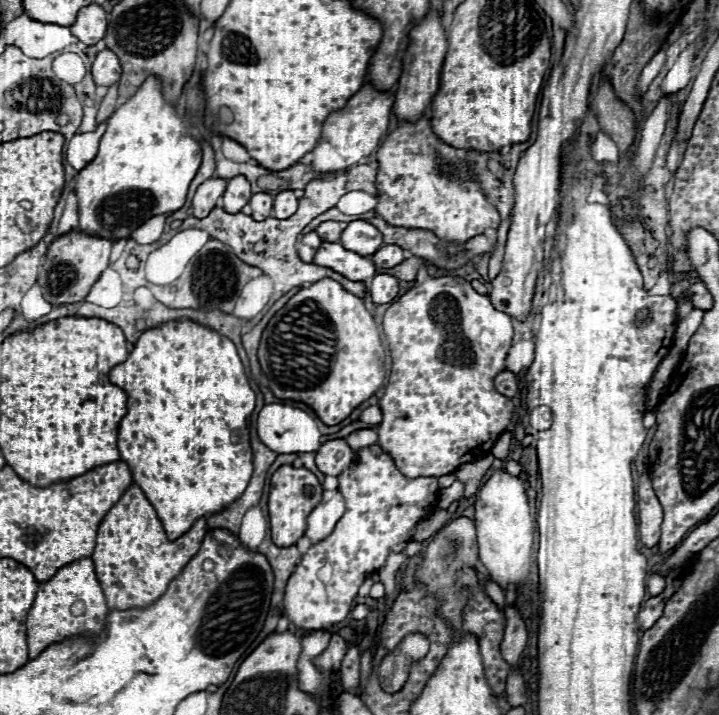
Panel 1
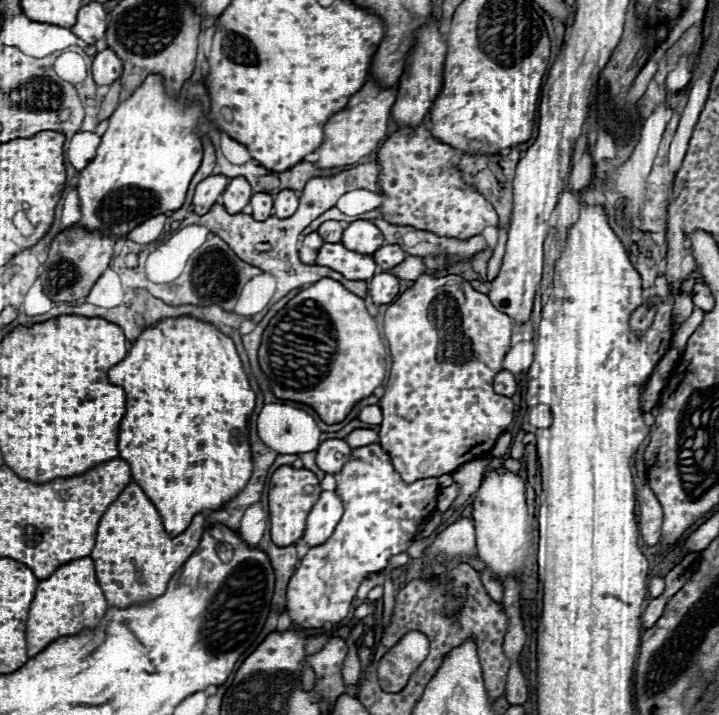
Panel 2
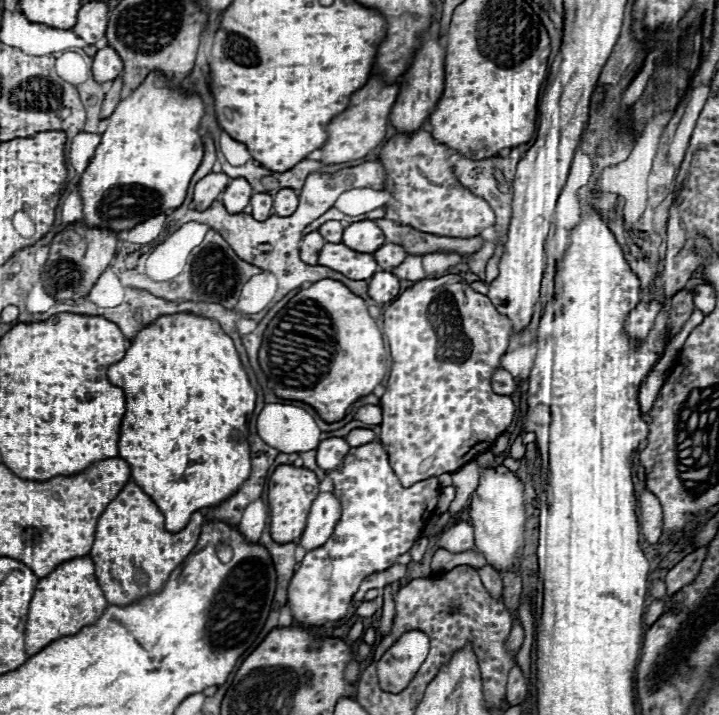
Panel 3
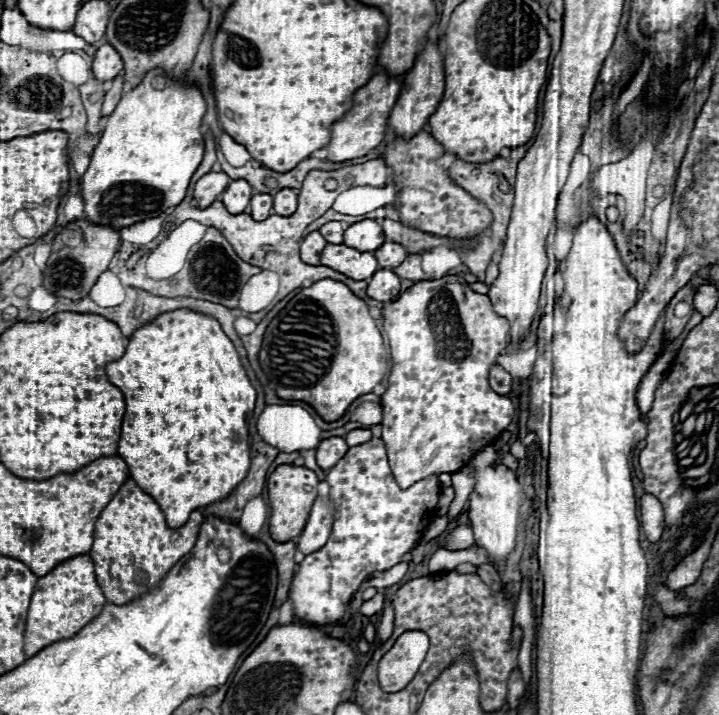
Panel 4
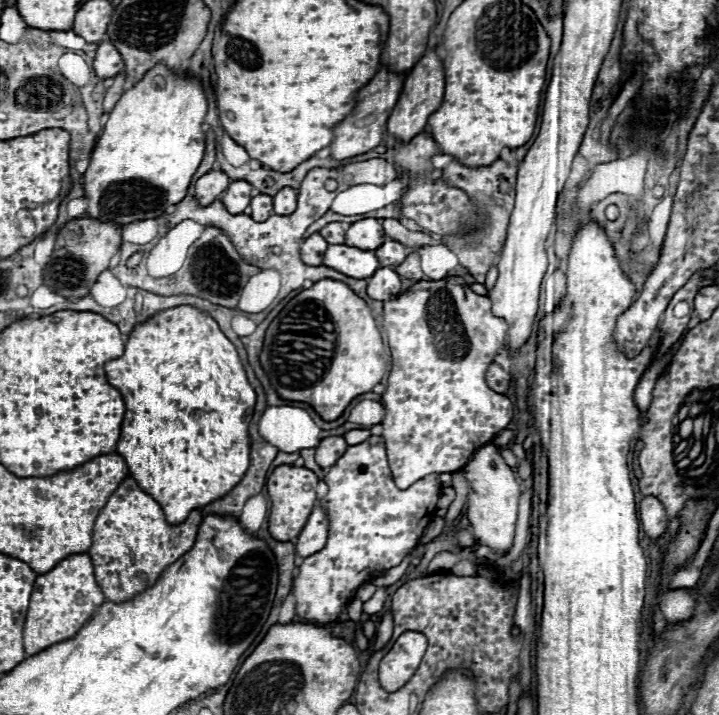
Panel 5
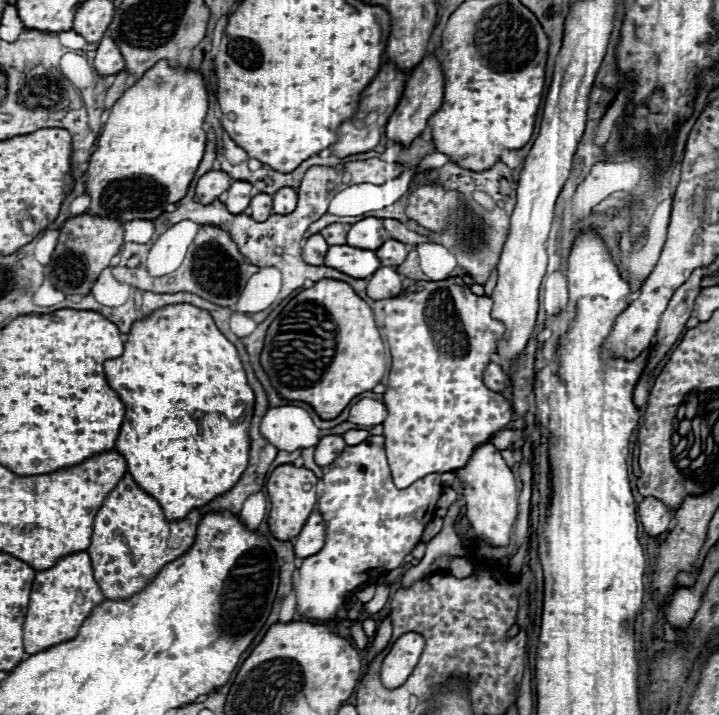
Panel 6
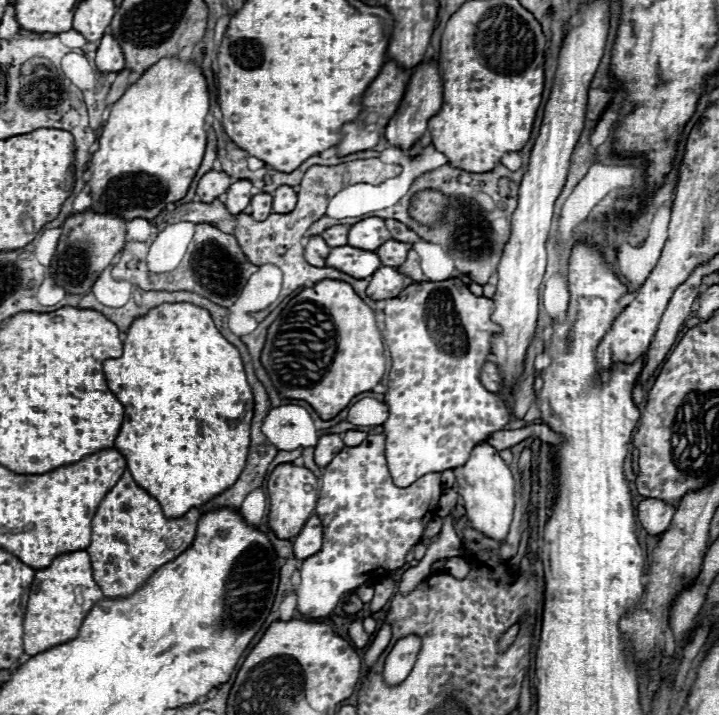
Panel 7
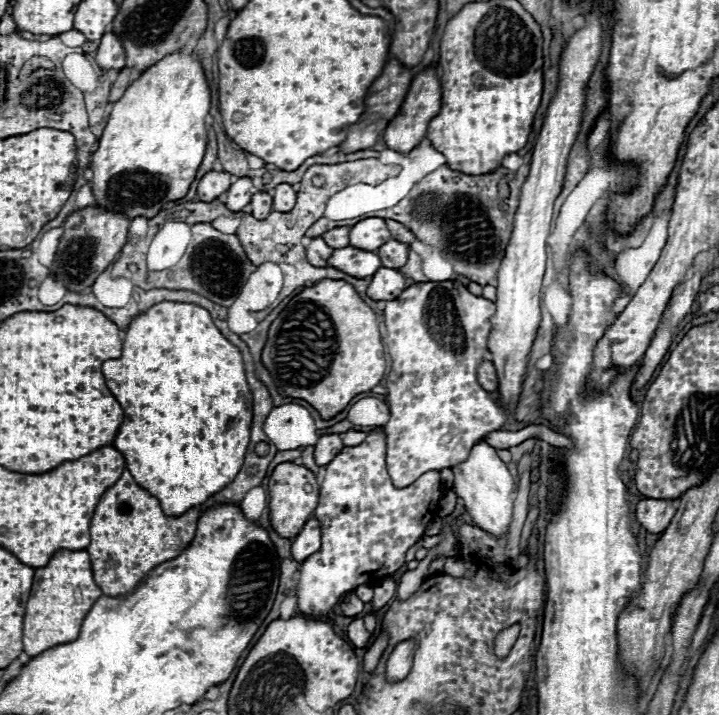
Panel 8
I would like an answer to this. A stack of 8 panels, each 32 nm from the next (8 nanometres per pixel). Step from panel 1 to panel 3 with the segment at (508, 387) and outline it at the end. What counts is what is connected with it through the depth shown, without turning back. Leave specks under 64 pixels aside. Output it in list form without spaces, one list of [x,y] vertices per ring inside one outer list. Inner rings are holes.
[[[498,368],[498,370],[492,374],[492,388],[494,388],[496,394],[510,396],[510,394],[514,392],[514,388],[516,388],[512,374],[506,372],[506,370],[502,370],[502,368]]]

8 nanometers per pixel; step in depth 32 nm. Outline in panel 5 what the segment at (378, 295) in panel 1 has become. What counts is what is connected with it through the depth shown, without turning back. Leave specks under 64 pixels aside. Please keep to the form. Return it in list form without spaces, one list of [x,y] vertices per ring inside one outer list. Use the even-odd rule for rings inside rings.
[[[378,268],[368,280],[368,296],[374,300],[392,300],[400,294],[400,276],[392,268]]]

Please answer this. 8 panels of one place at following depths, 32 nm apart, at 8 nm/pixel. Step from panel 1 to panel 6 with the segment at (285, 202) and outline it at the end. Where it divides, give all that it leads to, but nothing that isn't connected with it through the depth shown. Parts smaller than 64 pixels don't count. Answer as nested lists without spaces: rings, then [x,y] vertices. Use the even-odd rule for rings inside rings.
[[[290,186],[280,188],[274,194],[274,214],[290,214],[296,208],[296,190]]]

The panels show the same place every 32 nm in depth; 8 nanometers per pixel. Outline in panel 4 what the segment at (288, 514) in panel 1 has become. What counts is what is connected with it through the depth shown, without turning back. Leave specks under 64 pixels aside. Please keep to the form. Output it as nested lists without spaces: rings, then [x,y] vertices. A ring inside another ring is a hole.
[[[282,464],[278,466],[272,476],[268,478],[268,498],[270,498],[270,534],[276,542],[290,542],[306,526],[310,508],[316,500],[316,486],[318,478],[312,470],[302,468],[302,466],[292,466],[292,464]]]

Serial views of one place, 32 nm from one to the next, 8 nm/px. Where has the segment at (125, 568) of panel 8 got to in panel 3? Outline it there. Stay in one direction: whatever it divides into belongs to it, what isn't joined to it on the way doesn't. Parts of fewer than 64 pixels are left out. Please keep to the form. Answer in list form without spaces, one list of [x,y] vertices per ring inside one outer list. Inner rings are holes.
[[[130,480],[100,516],[94,548],[90,550],[90,558],[96,564],[96,578],[108,604],[128,606],[146,596],[162,592],[176,566],[180,566],[196,548],[202,524],[204,516],[196,512],[184,530],[176,534],[168,532],[158,506],[142,492],[136,482]]]

